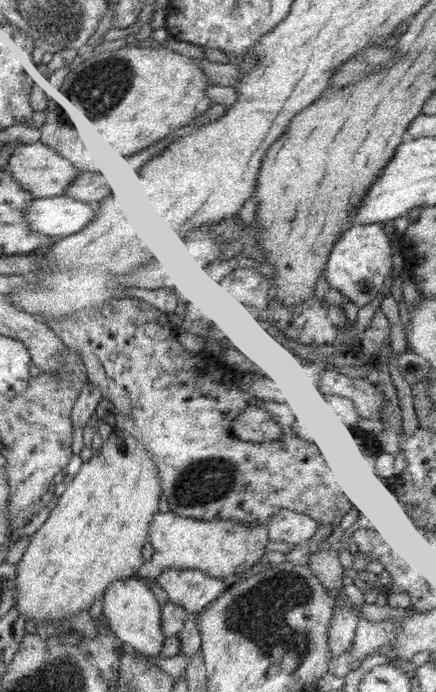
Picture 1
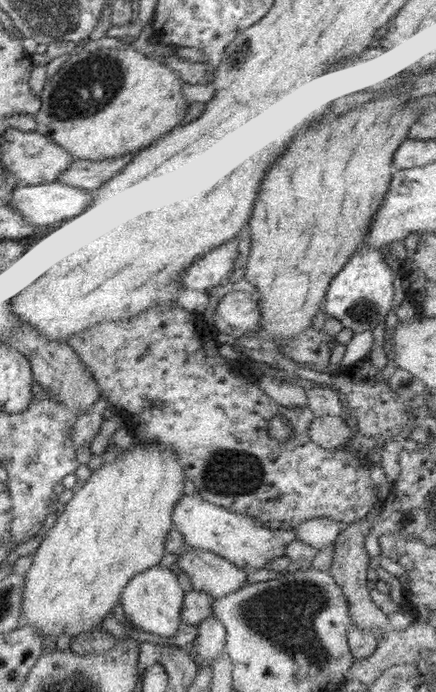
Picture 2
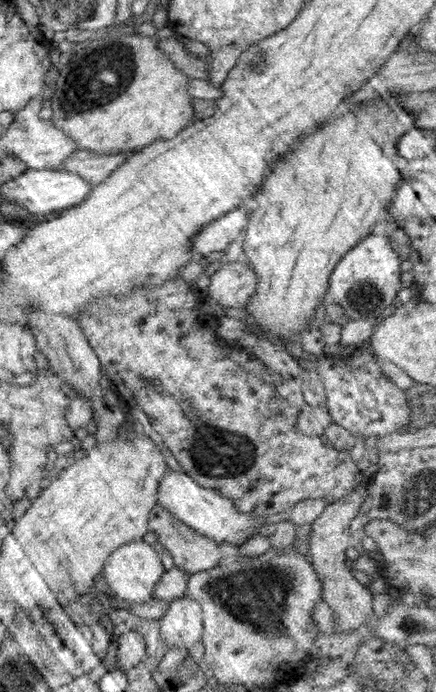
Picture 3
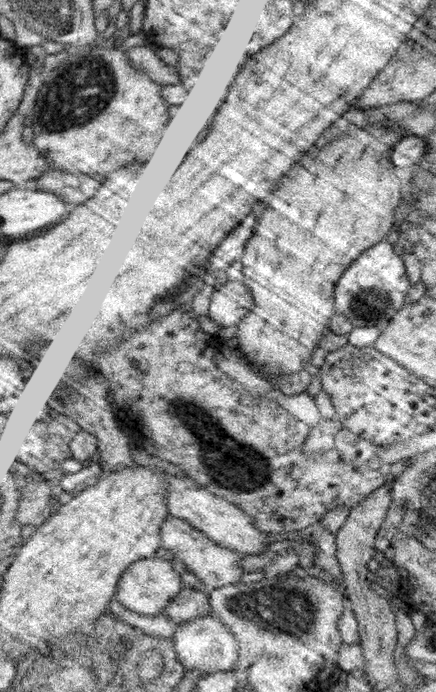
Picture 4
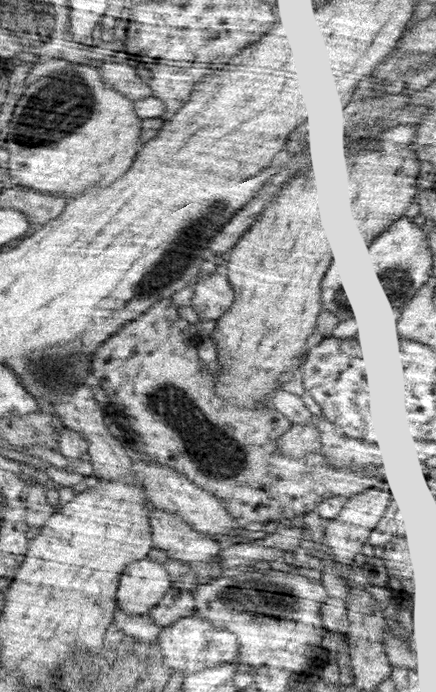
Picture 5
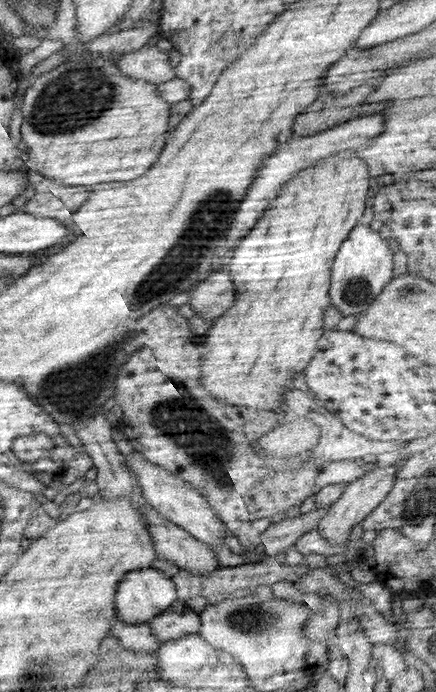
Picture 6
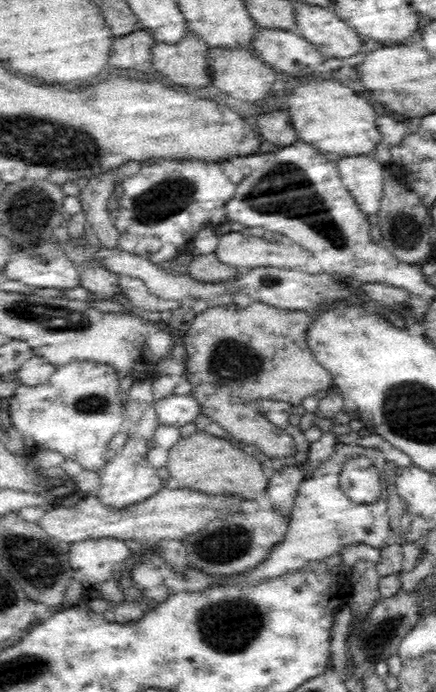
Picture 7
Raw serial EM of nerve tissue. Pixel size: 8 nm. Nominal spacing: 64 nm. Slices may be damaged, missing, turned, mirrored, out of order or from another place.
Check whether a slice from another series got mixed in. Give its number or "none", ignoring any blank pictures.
7

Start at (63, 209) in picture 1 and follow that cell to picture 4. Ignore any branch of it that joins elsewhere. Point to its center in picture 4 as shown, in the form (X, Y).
(18, 213)

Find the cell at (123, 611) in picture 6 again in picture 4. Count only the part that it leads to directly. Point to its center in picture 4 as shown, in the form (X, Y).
(148, 584)

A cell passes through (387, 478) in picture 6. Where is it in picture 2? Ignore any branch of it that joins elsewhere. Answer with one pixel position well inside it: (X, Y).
(350, 563)

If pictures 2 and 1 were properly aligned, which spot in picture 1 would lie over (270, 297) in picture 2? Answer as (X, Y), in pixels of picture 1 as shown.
(277, 272)

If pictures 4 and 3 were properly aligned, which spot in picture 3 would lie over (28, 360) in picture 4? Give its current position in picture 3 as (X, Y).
(43, 338)

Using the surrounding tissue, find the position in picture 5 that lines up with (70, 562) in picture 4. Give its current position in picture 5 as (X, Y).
(76, 567)

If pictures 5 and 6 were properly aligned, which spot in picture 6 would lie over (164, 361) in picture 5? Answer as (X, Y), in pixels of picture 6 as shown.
(163, 358)

